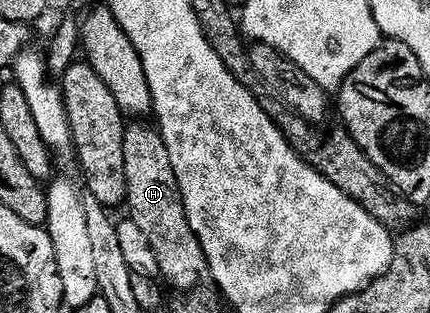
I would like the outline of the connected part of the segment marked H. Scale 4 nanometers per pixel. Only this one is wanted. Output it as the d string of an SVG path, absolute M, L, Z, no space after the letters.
M149 121L130 122L123 137L123 153L127 169L125 203L129 207L128 218L139 225L151 249L155 249L160 278L170 288L173 286L174 292L196 292L201 279L210 278L209 262L203 253L203 245L199 245L199 237L195 237L195 229L191 229L191 221L187 221L183 193L179 193L179 181L175 177L175 169L171 169L171 153L167 153L160 130Z

